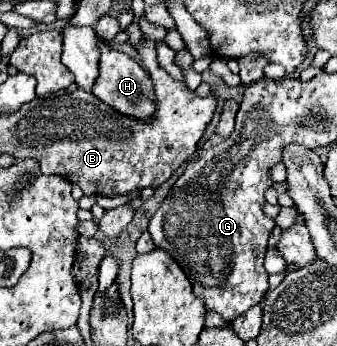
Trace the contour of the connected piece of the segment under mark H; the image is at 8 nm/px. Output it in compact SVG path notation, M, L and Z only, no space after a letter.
M99 42L99 52L101 52L99 76L95 80L93 94L121 114L137 116L141 120L151 116L153 110L155 110L155 96L153 96L153 86L151 86L149 72L143 70L131 56L127 56L119 50L113 50L105 42Z

